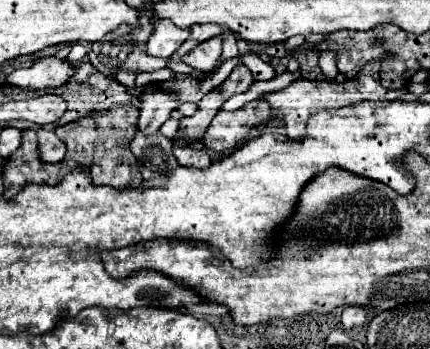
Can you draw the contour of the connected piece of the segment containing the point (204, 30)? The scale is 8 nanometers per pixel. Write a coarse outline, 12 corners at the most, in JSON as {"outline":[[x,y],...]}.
{"outline":[[196,25],[190,39],[180,45],[168,61],[178,63],[184,51],[192,51],[198,43],[228,33],[218,25]]}

